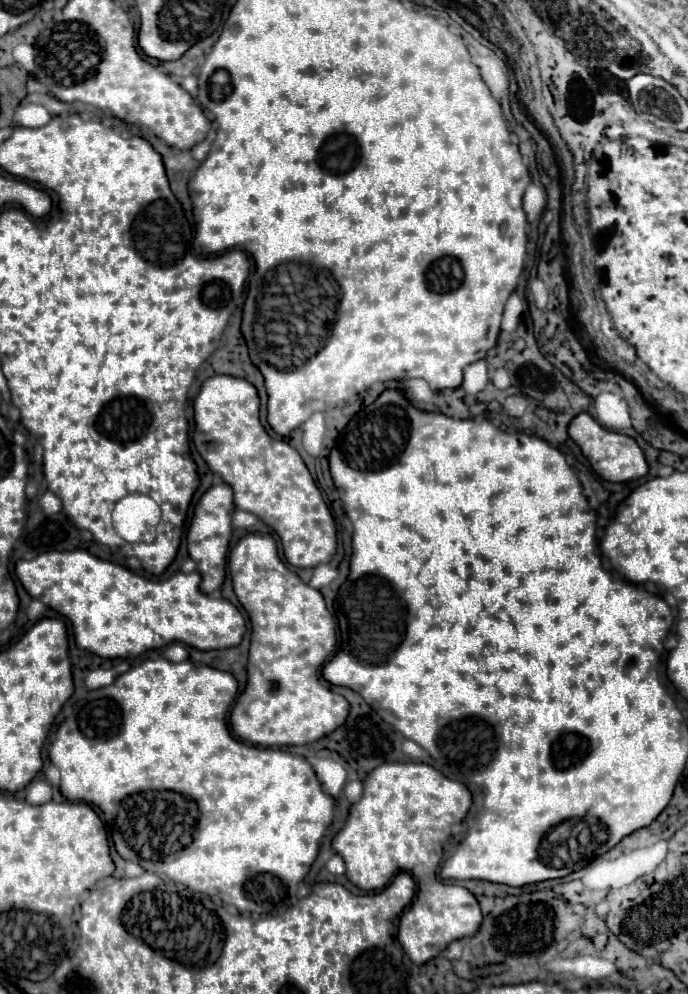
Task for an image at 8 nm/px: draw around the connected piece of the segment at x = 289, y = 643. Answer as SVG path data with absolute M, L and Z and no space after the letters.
M246 534L228 558L234 592L252 622L248 684L230 722L238 738L260 746L316 742L346 722L350 704L320 680L322 662L334 654L336 624L320 590L304 584L278 556L270 534Z

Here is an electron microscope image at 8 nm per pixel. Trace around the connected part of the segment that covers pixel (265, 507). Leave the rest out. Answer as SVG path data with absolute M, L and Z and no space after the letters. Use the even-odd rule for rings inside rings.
M212 376L194 400L194 420L196 450L232 486L236 508L256 514L278 532L288 564L314 568L330 562L336 554L336 522L302 456L290 444L270 438L260 424L258 390L244 378Z

